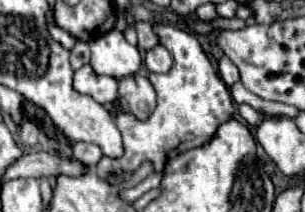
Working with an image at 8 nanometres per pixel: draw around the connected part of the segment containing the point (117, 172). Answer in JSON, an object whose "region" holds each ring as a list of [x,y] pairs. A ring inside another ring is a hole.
{"region":[[[161,21],[153,23],[153,31],[159,37],[159,43],[171,53],[173,67],[167,73],[149,73],[149,81],[157,91],[157,107],[145,121],[121,109],[113,113],[115,125],[123,135],[125,153],[119,159],[103,155],[95,165],[97,175],[111,185],[119,185],[131,179],[131,175],[145,161],[151,161],[155,171],[163,171],[169,159],[177,157],[185,149],[205,143],[217,131],[217,125],[221,125],[221,121],[227,121],[235,111],[227,85],[221,81],[219,73],[211,65],[193,33]]]}

